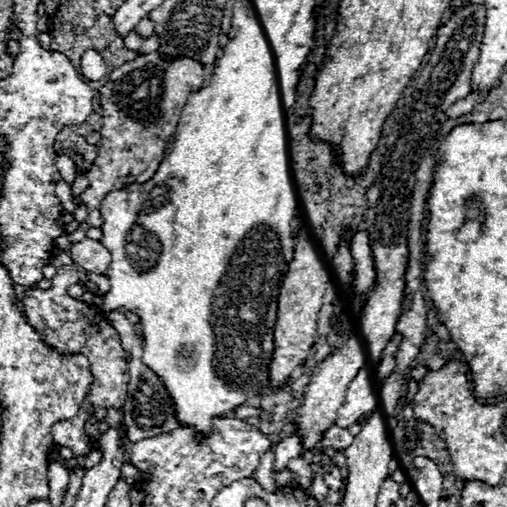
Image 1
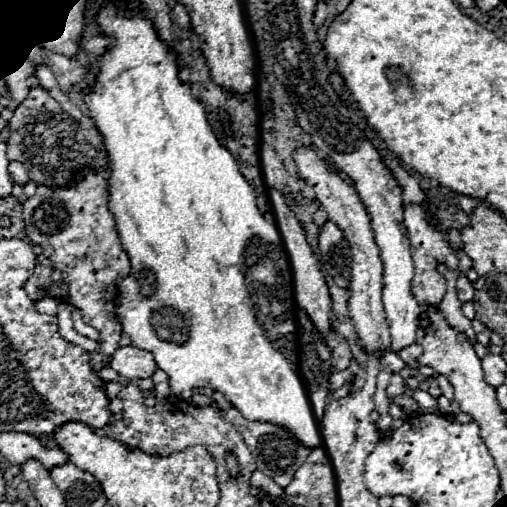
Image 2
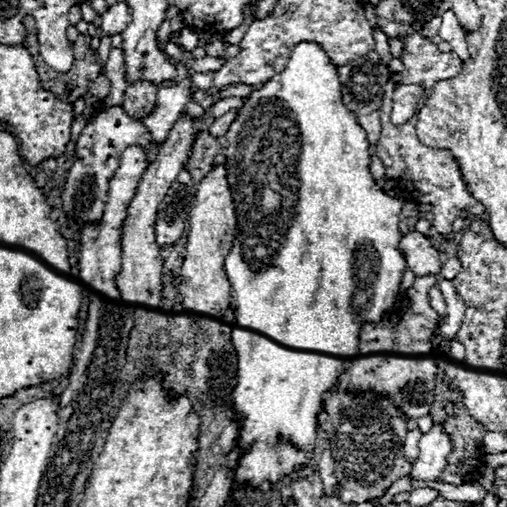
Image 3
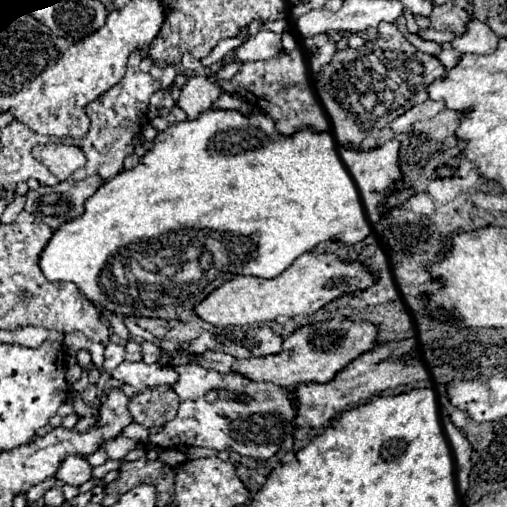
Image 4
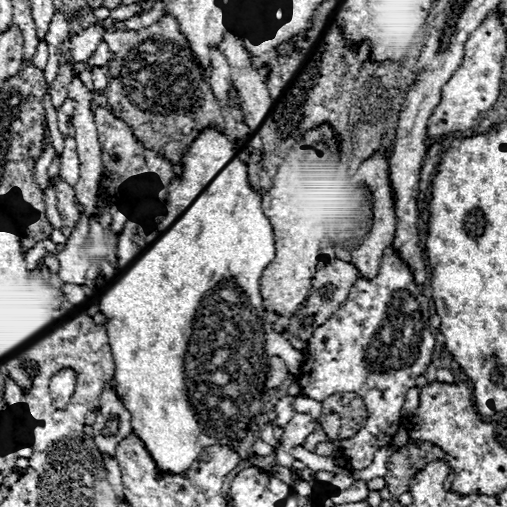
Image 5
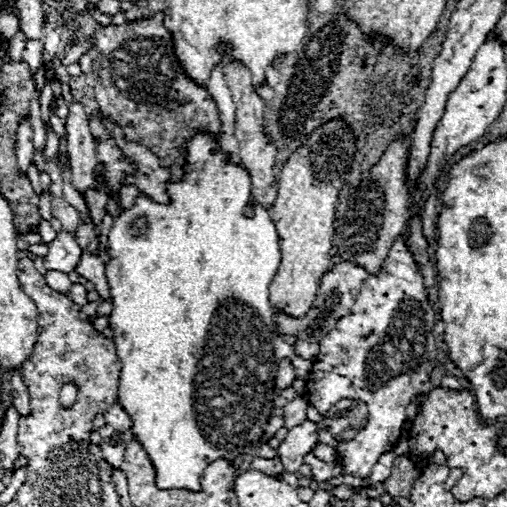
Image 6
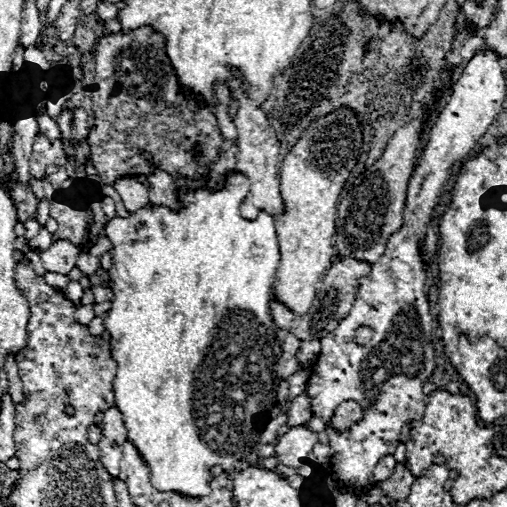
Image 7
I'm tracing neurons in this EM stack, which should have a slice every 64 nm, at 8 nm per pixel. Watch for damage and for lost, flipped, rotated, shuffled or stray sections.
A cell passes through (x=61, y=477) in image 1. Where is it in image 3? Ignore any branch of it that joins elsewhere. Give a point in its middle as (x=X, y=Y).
(x=449, y=29)

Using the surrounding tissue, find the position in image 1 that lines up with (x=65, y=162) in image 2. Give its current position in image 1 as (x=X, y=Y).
(x=184, y=55)

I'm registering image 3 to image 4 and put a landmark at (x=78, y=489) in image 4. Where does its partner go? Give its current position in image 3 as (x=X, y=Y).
(x=101, y=11)

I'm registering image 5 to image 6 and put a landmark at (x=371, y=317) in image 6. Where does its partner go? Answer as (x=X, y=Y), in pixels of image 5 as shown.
(x=364, y=311)

